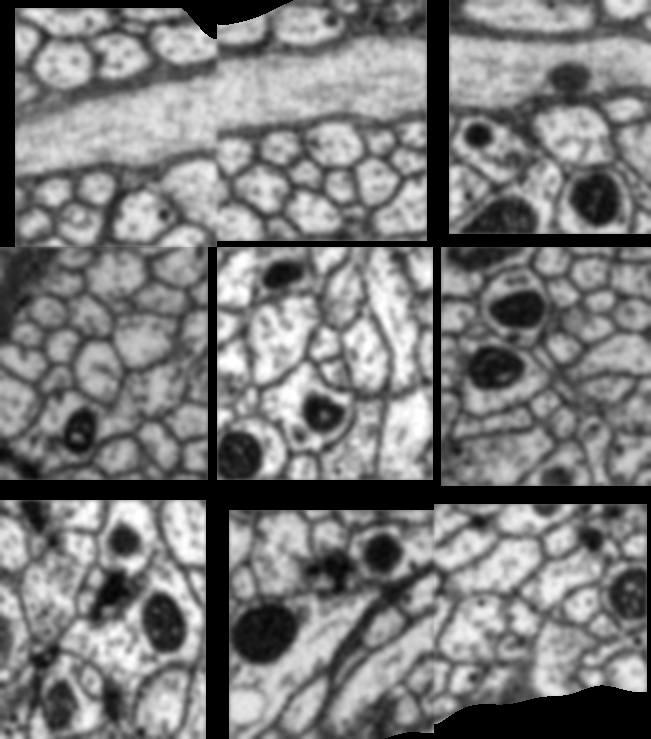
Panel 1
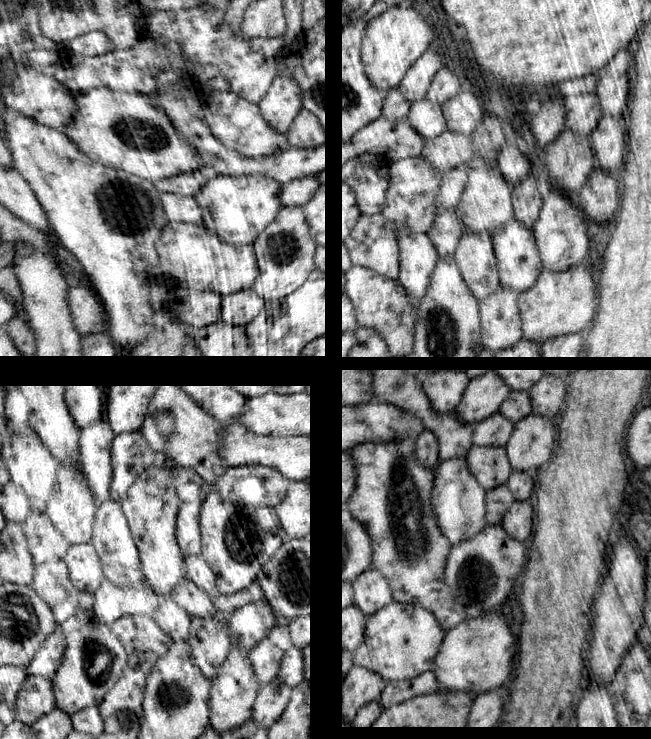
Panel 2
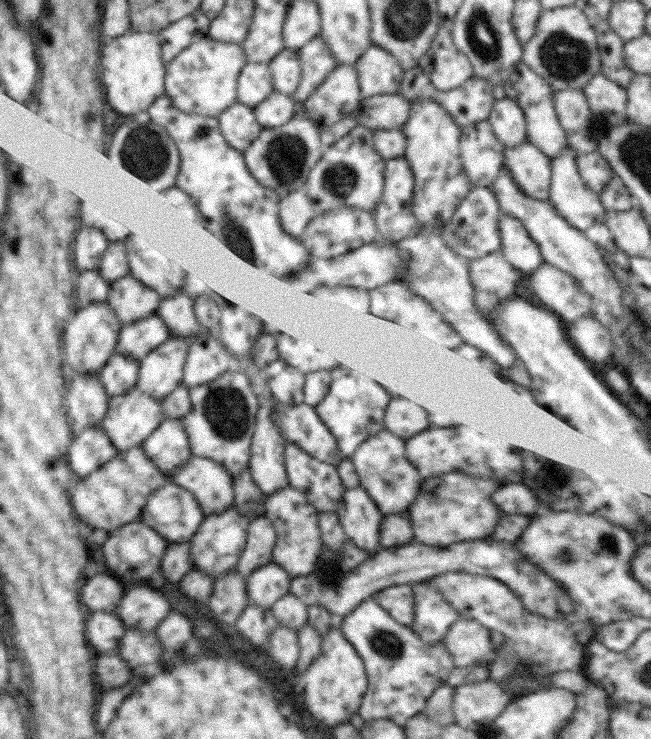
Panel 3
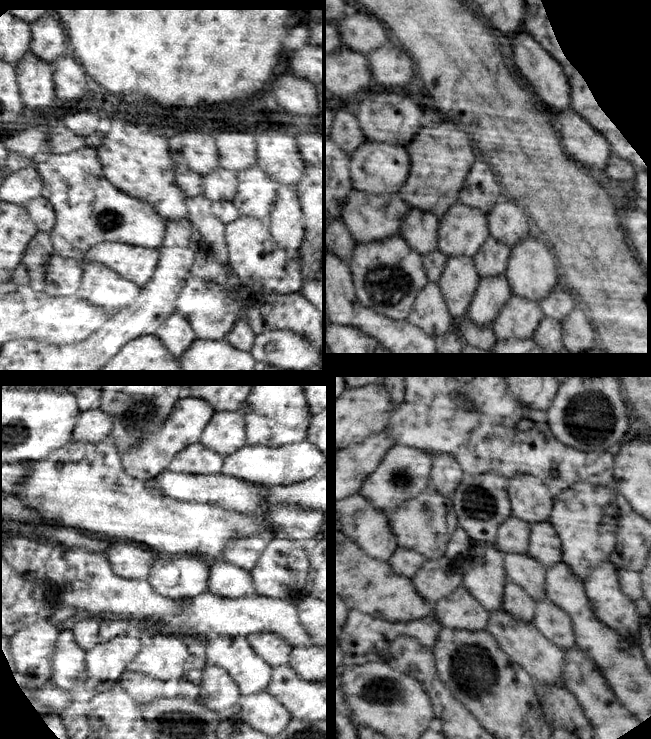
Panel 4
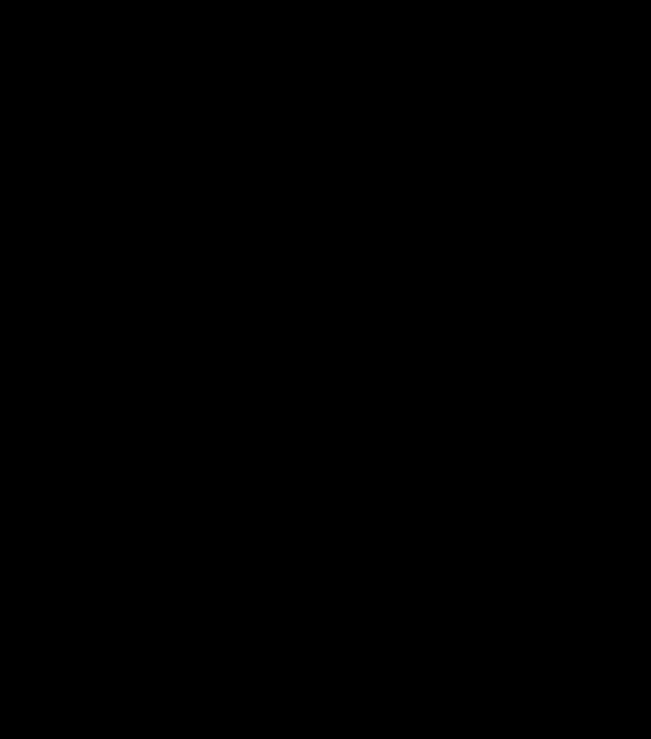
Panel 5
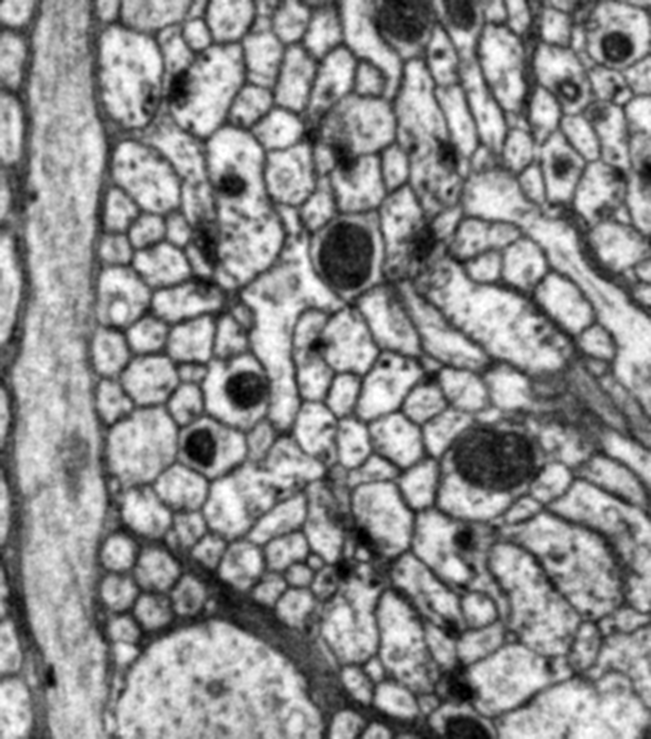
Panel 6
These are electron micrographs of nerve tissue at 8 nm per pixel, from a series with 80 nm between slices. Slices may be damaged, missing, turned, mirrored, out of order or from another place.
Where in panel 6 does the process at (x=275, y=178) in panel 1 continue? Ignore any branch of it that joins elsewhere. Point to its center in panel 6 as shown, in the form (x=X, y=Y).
(x=149, y=380)

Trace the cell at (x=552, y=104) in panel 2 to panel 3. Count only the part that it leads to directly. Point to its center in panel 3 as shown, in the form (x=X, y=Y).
(x=174, y=631)

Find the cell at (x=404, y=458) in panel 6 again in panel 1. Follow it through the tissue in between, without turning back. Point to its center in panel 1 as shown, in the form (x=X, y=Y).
(x=249, y=449)

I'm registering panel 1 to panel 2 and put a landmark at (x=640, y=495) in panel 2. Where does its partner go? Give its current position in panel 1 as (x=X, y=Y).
(x=360, y=16)

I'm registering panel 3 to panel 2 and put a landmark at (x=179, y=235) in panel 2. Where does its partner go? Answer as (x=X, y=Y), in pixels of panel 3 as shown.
(x=503, y=472)

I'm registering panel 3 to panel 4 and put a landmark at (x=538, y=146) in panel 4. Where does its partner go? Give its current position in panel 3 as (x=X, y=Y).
(x=14, y=440)

